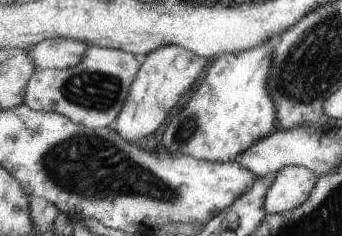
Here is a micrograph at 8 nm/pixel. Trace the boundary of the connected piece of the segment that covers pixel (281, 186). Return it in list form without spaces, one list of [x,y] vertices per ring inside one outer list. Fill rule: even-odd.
[[[299,165],[286,166],[276,175],[266,195],[268,213],[286,213],[305,204],[319,182],[319,174]]]

